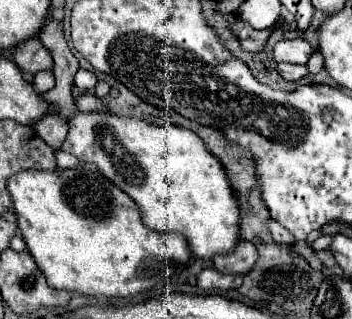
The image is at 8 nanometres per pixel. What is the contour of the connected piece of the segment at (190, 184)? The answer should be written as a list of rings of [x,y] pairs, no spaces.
[[[76,113],[70,119],[70,131],[62,145],[82,163],[94,163],[110,181],[128,193],[140,207],[144,221],[154,231],[178,231],[186,235],[194,257],[212,259],[230,253],[240,241],[240,209],[224,167],[204,147],[202,139],[188,129],[174,125],[150,125],[140,119],[128,119],[114,113]]]

